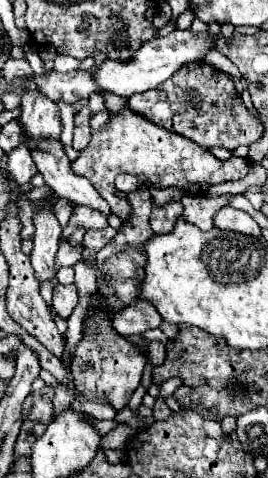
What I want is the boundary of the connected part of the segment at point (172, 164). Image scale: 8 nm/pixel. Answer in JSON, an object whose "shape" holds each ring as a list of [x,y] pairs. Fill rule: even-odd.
{"shape":[[[125,107],[121,113],[111,115],[111,121],[105,125],[105,129],[93,133],[89,145],[83,151],[79,151],[79,157],[75,161],[71,161],[71,169],[73,173],[89,179],[93,187],[101,193],[101,197],[111,205],[111,211],[121,221],[127,221],[131,217],[131,209],[125,199],[119,199],[115,195],[113,181],[117,175],[121,173],[145,175],[155,189],[177,187],[183,193],[203,195],[213,185],[243,179],[249,171],[249,159],[231,157],[227,161],[221,161],[213,157],[207,149],[189,141],[187,137],[171,133],[163,127],[157,127],[155,123],[143,119],[141,115]]]}

